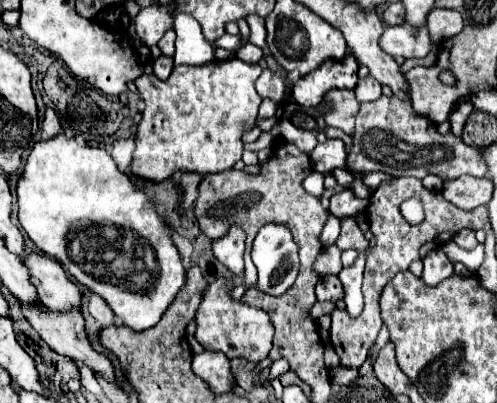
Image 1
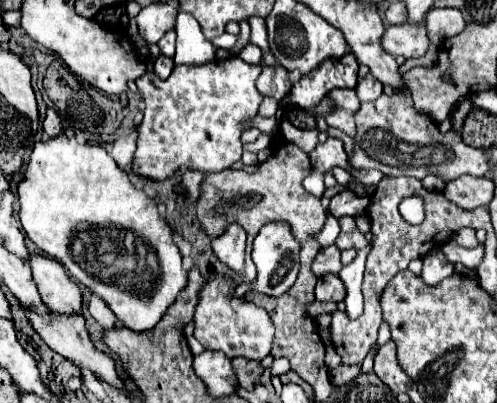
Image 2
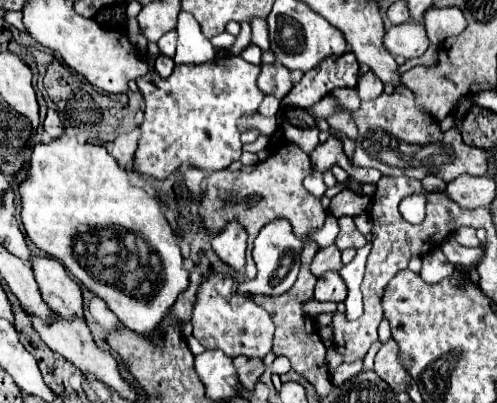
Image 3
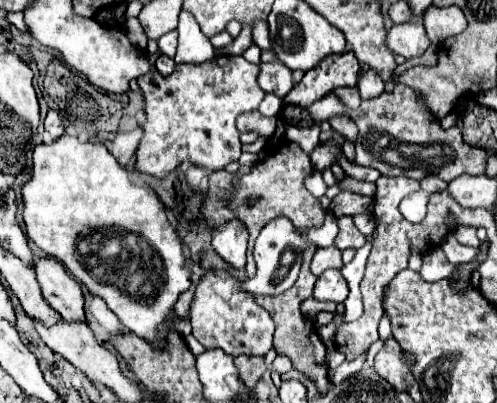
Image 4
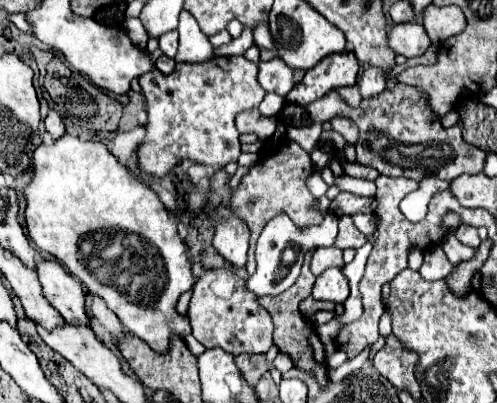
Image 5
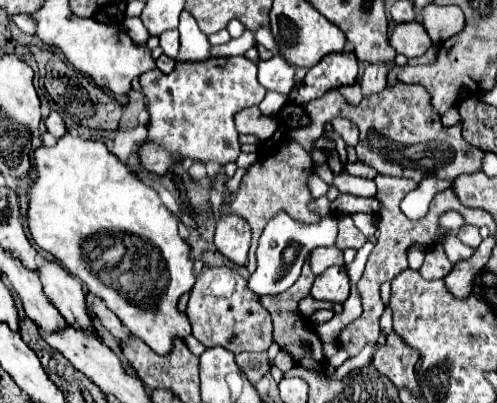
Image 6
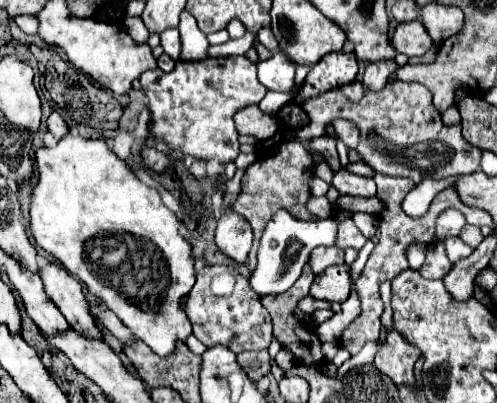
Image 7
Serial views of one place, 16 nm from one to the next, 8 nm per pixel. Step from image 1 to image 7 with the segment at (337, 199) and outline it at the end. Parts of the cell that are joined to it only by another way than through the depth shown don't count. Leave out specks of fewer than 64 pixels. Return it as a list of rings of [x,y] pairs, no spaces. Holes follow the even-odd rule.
[[[340,196],[332,204],[332,208],[340,210],[340,206],[350,208],[352,212],[372,212],[372,214],[378,214],[380,208],[384,208],[384,204],[380,204],[380,200],[376,198],[356,198],[356,196]]]

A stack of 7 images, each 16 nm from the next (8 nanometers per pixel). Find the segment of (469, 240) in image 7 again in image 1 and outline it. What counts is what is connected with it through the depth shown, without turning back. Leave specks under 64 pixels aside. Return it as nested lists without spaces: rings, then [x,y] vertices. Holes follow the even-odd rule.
[[[464,228],[464,230],[456,232],[456,236],[454,236],[452,240],[454,240],[458,246],[466,248],[466,250],[472,250],[472,248],[478,244],[478,240],[476,240],[476,236],[474,236],[474,230],[470,230],[470,228]]]

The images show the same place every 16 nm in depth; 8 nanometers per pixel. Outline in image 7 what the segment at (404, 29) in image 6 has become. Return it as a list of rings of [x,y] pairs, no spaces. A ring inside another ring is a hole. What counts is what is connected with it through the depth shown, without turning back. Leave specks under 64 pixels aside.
[[[414,20],[414,22],[398,24],[398,28],[392,36],[392,46],[396,48],[396,52],[402,52],[406,56],[422,56],[436,44],[432,42],[424,24]]]

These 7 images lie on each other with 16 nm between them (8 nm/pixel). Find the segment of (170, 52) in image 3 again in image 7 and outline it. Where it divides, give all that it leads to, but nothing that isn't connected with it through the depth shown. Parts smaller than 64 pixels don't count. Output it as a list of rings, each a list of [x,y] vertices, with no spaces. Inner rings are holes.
[[[170,28],[168,32],[162,32],[160,34],[160,44],[164,48],[164,52],[172,58],[172,60],[180,60],[180,34],[176,28]]]

